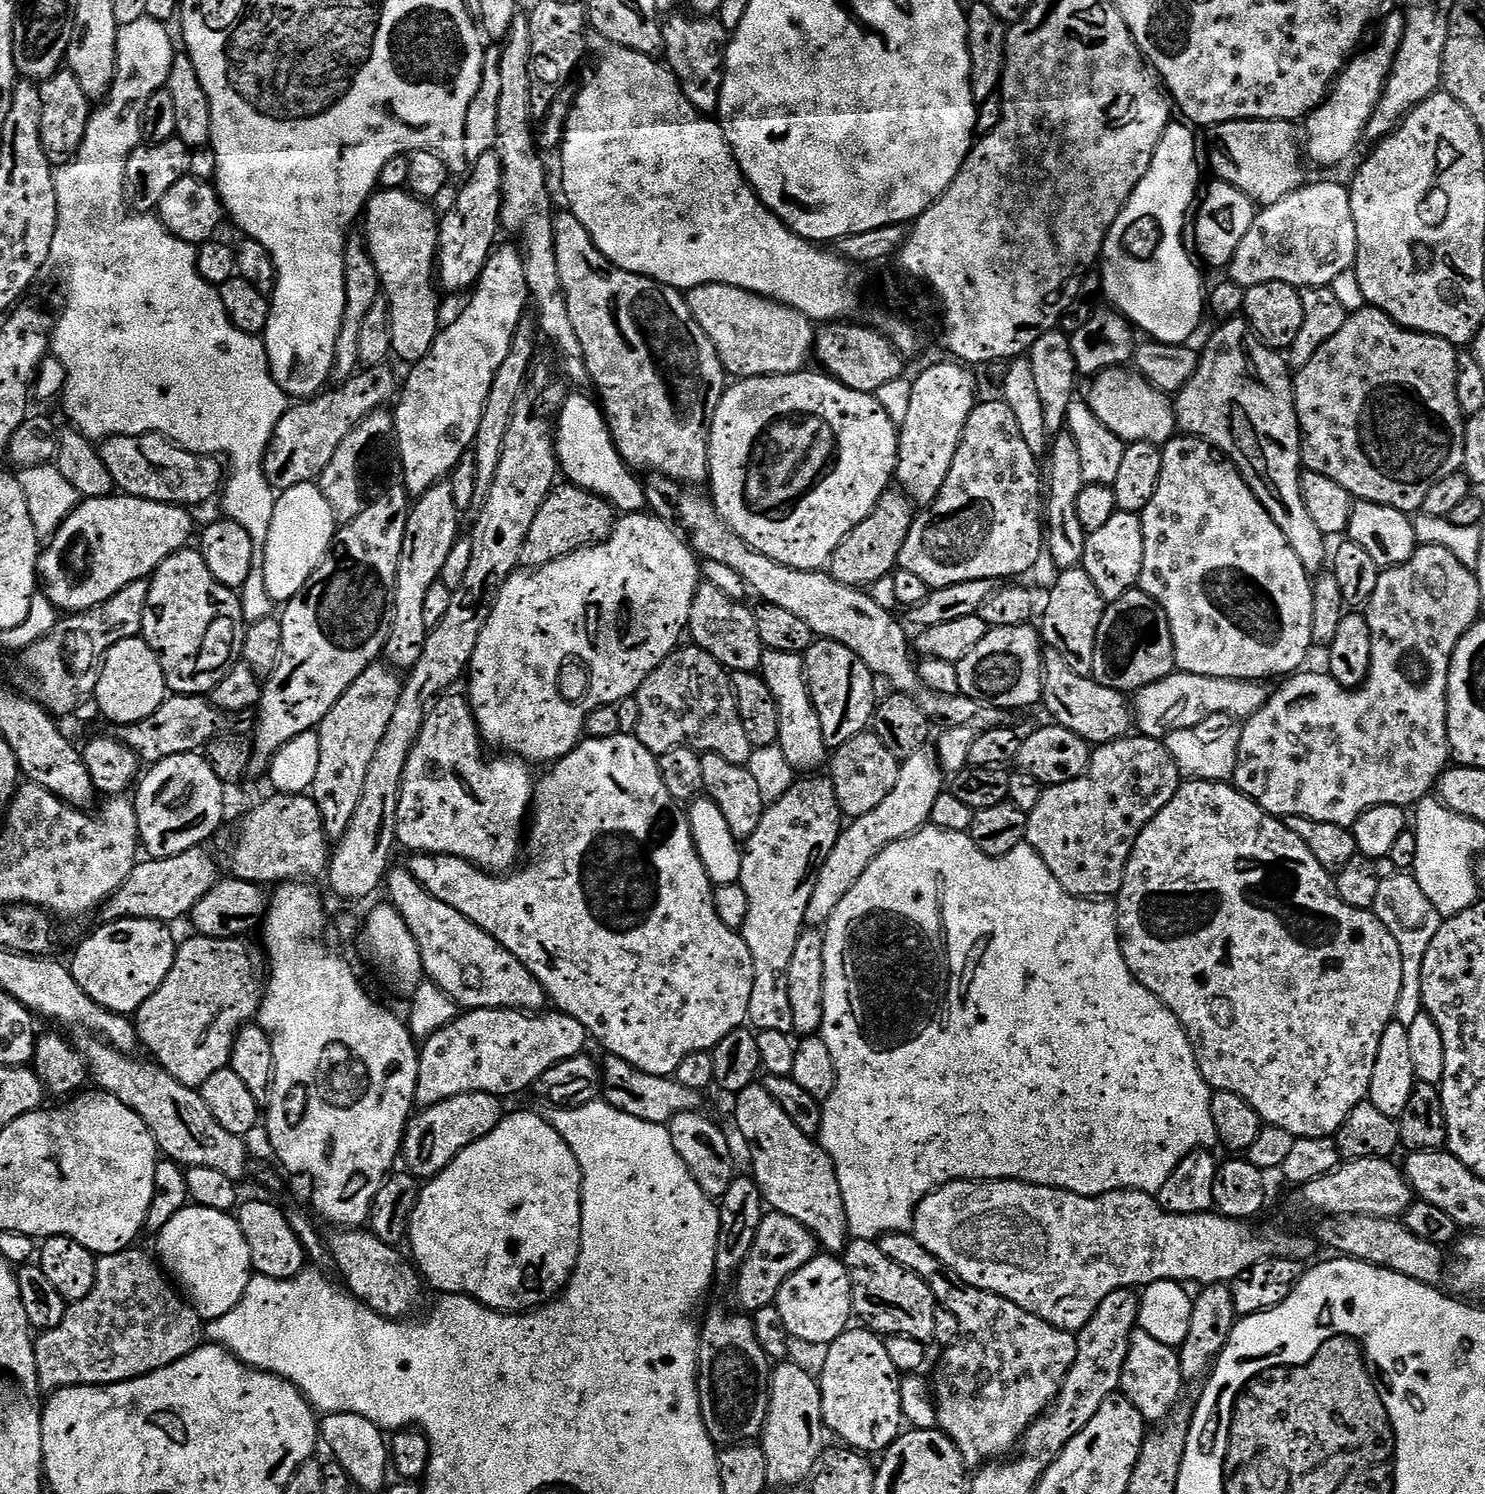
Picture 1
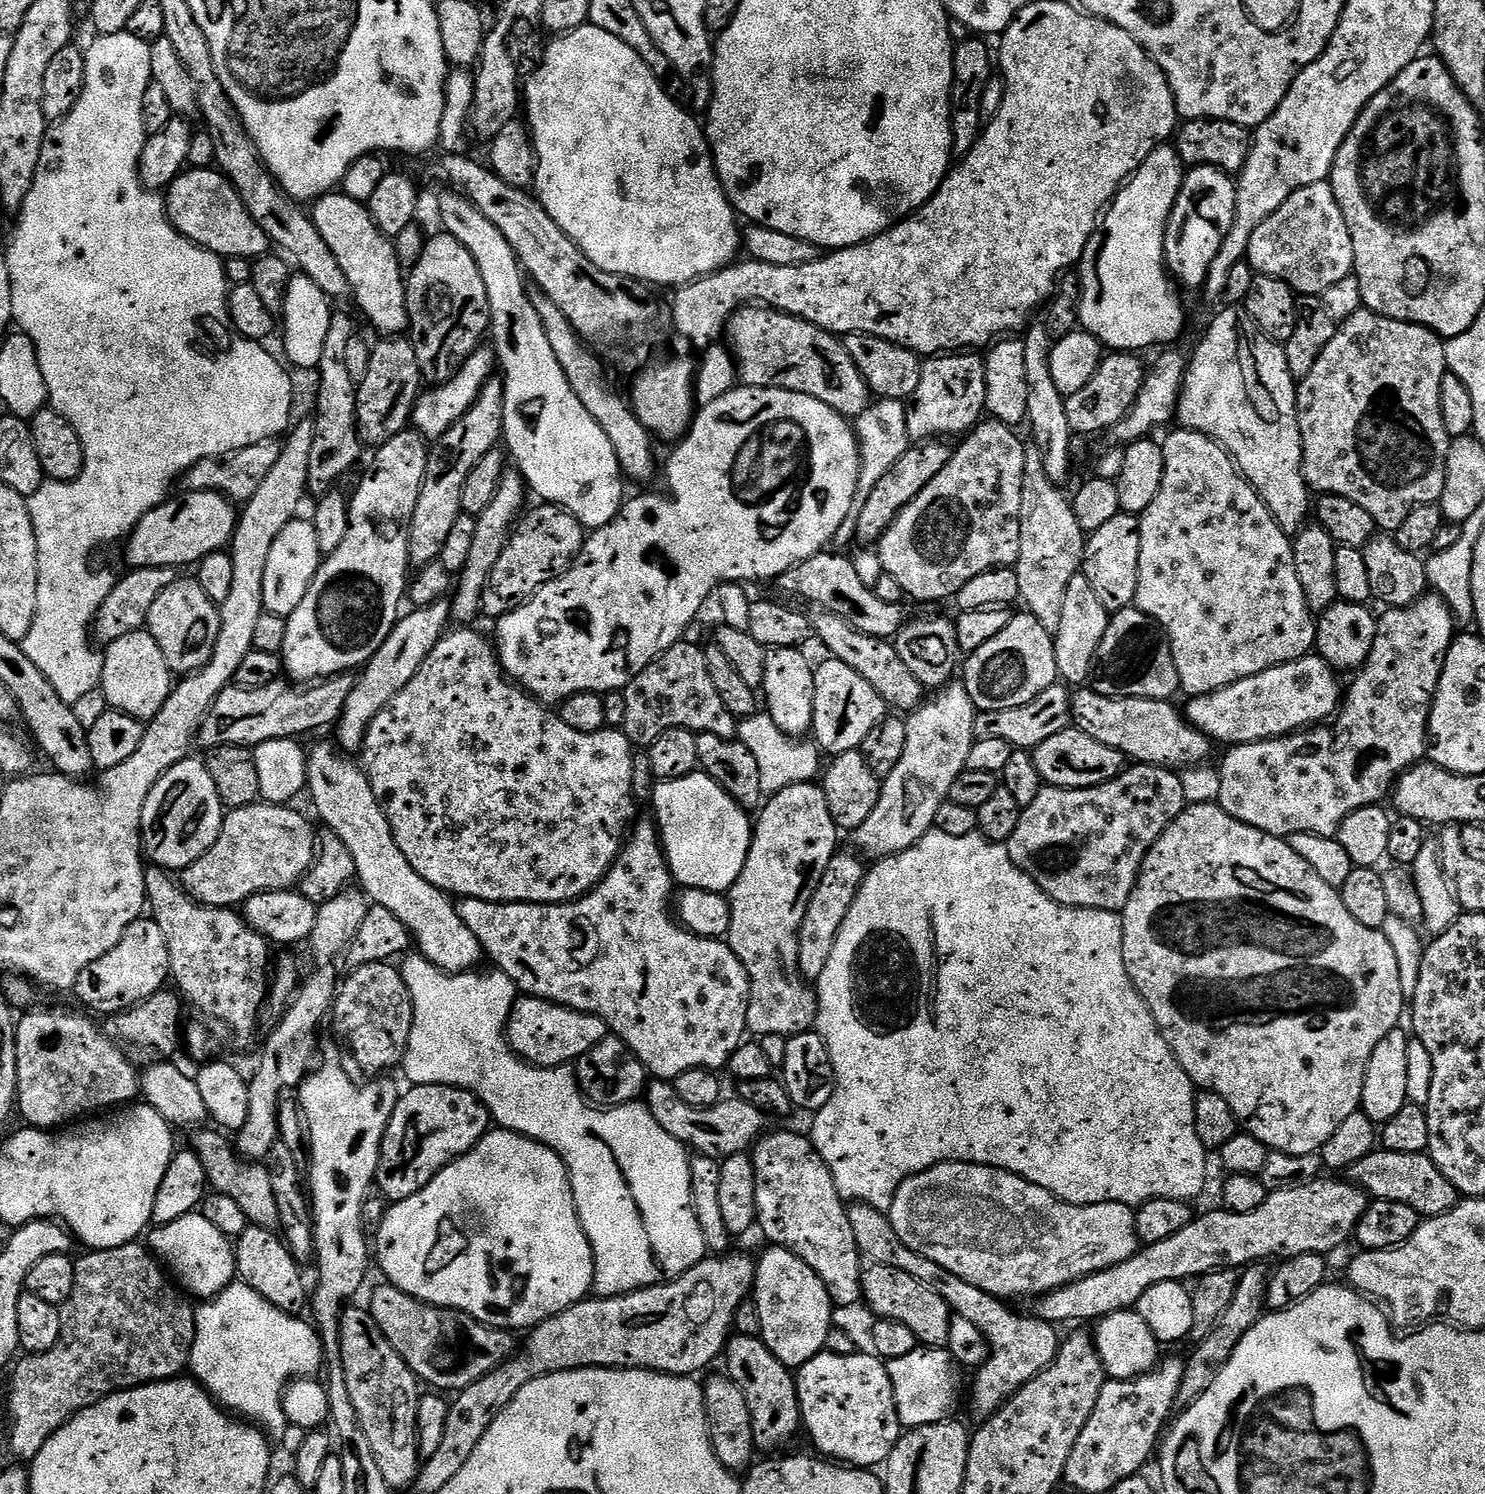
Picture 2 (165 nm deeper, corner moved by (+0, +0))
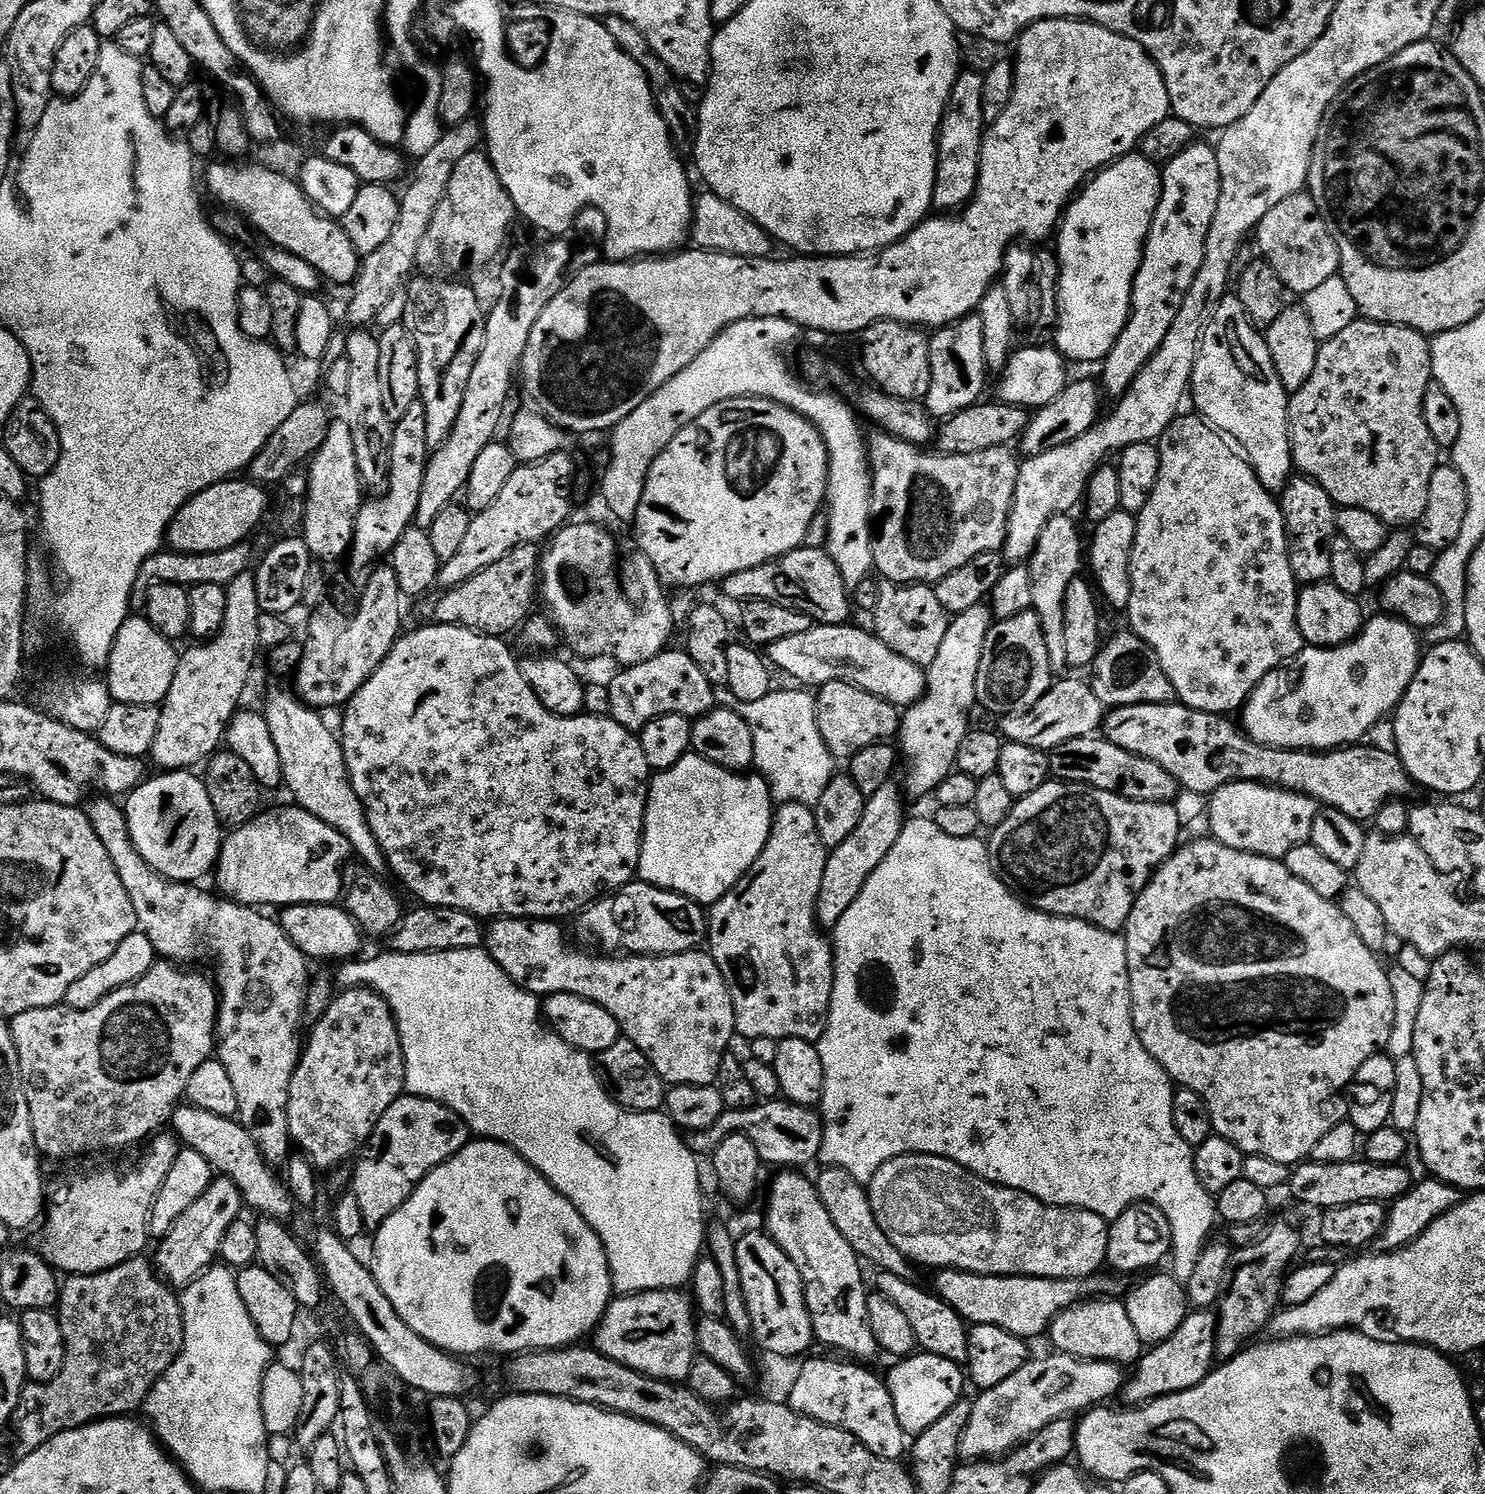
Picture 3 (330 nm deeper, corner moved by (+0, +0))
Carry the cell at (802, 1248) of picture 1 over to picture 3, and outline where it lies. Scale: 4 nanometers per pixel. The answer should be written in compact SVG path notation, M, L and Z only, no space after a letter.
M670 1287L653 1292L617 1295L608 1305L600 1323L596 1325L594 1347L606 1358L650 1378L673 1382L687 1381L692 1363L698 1359L698 1316L694 1311L693 1297L687 1291L676 1291L675 1287Z

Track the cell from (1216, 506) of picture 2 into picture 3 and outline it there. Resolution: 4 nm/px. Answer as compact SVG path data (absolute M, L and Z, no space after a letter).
M1191 415L1177 416L1158 441L1160 450L1158 482L1154 485L1154 494L1150 494L1150 502L1146 502L1146 506L1136 516L1136 537L1130 558L1130 602L1126 609L1127 627L1143 638L1158 654L1158 662L1162 662L1162 670L1166 670L1166 678L1170 678L1170 686L1174 686L1176 700L1179 703L1194 710L1223 716L1233 714L1232 712L1239 713L1250 698L1250 694L1258 686L1258 682L1262 682L1262 678L1266 678L1266 674L1270 674L1276 668L1285 667L1295 660L1296 656L1304 651L1306 645L1302 638L1302 630L1298 626L1300 593L1294 578L1294 570L1290 570L1288 535L1280 500L1269 492L1266 486L1262 486L1252 465L1233 447L1229 437L1213 428L1199 415Z

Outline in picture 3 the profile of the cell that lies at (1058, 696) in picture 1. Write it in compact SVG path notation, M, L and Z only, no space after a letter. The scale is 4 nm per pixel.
M1173 702L1171 704L1135 704L1134 706L1122 706L1121 708L1111 709L1105 715L1102 725L1102 735L1105 740L1114 742L1114 746L1122 746L1122 750L1130 750L1130 754L1138 754L1142 758L1150 758L1150 762L1158 762L1158 766L1162 766L1162 770L1166 770L1166 774L1170 774L1185 789L1188 788L1192 792L1205 792L1211 794L1217 792L1224 784L1233 784L1236 780L1258 780L1262 784L1271 784L1273 786L1281 786L1289 788L1292 792L1300 792L1303 796L1311 796L1313 800L1319 802L1325 808L1333 808L1334 810L1342 810L1342 814L1346 814L1346 818L1354 818L1361 822L1371 821L1378 814L1378 810L1382 810L1382 806L1388 800L1399 800L1407 797L1407 792L1414 788L1414 781L1408 775L1406 766L1401 762L1400 757L1395 751L1384 748L1364 748L1365 746L1345 746L1335 750L1289 750L1286 748L1272 748L1269 744L1259 744L1257 740L1251 740L1248 733L1244 731L1239 723L1231 724L1227 715L1215 716L1209 712L1202 710L1194 710L1188 708L1185 704Z

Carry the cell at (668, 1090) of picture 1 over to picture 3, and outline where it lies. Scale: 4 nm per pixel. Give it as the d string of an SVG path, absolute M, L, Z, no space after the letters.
M777 1098L767 1102L760 1102L755 1108L726 1110L712 1126L701 1132L688 1132L686 1143L697 1154L711 1154L715 1152L725 1138L734 1132L745 1132L758 1146L758 1154L765 1165L780 1164L784 1170L800 1170L813 1160L819 1161L824 1137L824 1122L821 1113L816 1108L807 1108L791 1104L786 1099Z

